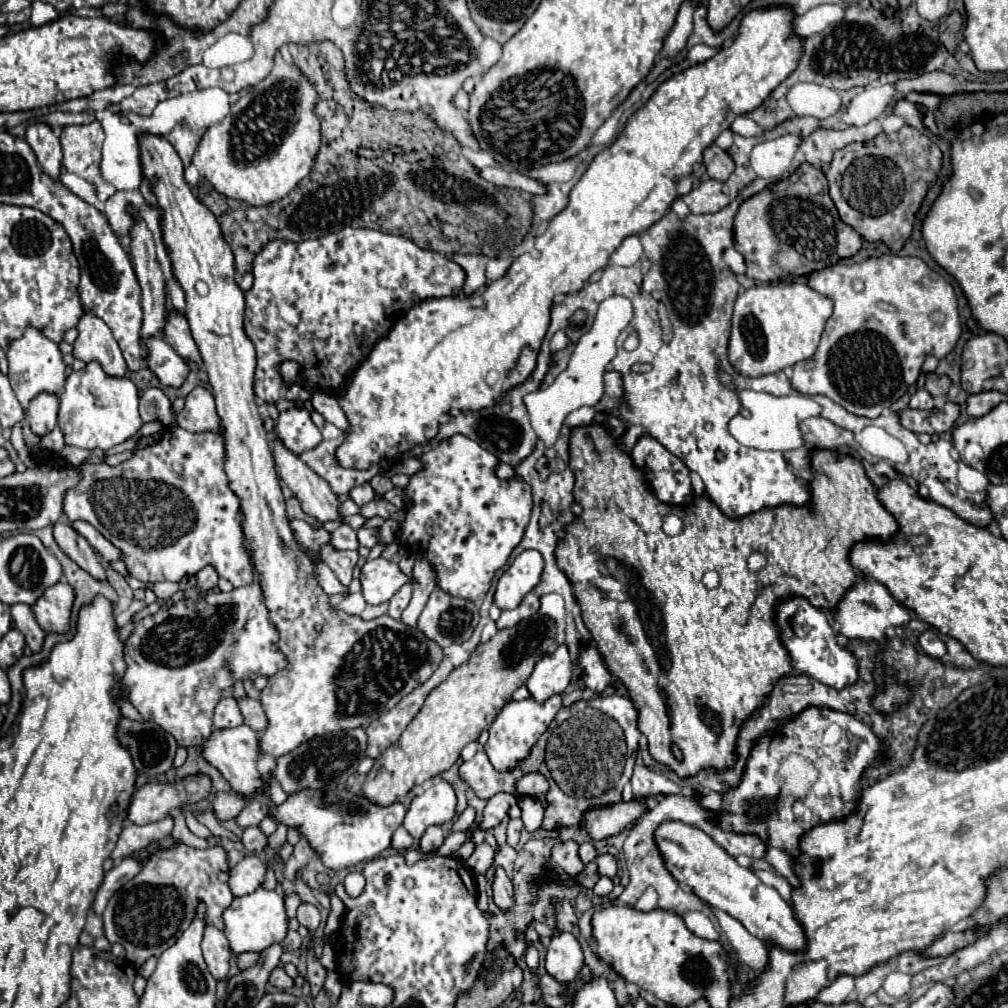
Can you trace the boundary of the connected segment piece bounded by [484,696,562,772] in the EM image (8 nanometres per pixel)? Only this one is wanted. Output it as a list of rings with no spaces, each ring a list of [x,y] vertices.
[[[552,696],[546,702],[536,702],[532,698],[528,700],[510,700],[500,714],[496,716],[496,720],[490,726],[490,738],[484,746],[486,756],[490,758],[492,766],[498,772],[508,772],[514,770],[518,762],[526,760],[530,756],[532,746],[538,742],[538,738],[548,730],[550,722],[554,720],[556,712],[562,708],[562,698],[560,696]]]

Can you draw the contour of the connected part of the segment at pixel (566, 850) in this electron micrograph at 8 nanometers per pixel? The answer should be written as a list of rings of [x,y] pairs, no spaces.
[[[576,842],[558,844],[552,850],[552,862],[558,870],[566,872],[568,876],[578,876],[584,870],[584,864],[578,858],[578,844]]]

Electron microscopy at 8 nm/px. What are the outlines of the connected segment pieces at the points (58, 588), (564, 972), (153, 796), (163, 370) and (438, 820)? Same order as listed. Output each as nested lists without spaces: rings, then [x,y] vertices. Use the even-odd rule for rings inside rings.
[[[60,580],[58,584],[54,584],[54,588],[48,588],[38,598],[38,604],[32,606],[38,624],[46,632],[66,634],[70,630],[74,598],[76,598],[76,592],[74,588],[70,588],[70,584],[66,584],[66,580]]]
[[[560,932],[552,938],[546,952],[546,972],[558,982],[570,982],[582,968],[582,948],[574,934]]]
[[[186,776],[178,784],[144,784],[132,794],[132,800],[126,810],[128,820],[138,826],[162,820],[170,814],[172,808],[182,808],[186,804],[200,802],[208,792],[208,776]]]
[[[164,338],[148,340],[148,352],[150,356],[146,360],[146,366],[158,376],[162,384],[180,388],[186,382],[190,368],[186,360],[178,356],[178,352]]]
[[[436,780],[424,794],[416,796],[404,818],[404,828],[420,840],[424,830],[432,824],[442,826],[456,816],[456,792],[446,780]]]

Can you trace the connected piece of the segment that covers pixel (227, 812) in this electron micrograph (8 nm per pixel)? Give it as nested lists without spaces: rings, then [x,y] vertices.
[[[216,792],[212,798],[212,808],[214,816],[224,822],[224,820],[234,820],[248,804],[250,798],[238,794],[238,792]]]

